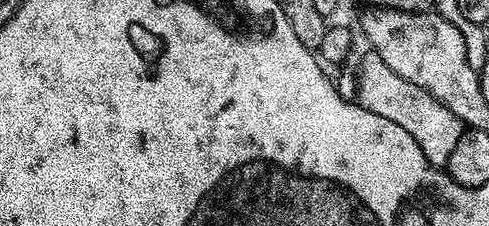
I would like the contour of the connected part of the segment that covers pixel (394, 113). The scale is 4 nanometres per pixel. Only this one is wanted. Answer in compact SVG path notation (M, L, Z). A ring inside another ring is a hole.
M369 50L366 53L357 68L356 99L367 110L379 114L379 118L391 118L391 122L403 126L403 130L415 138L419 150L423 150L423 158L427 158L433 168L444 169L462 136L461 120L428 90L391 70L391 66L387 66L376 52Z

